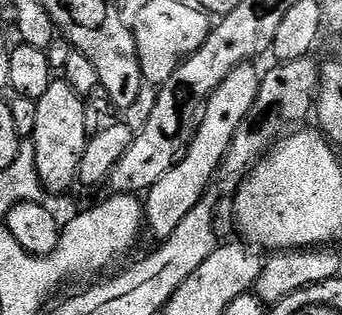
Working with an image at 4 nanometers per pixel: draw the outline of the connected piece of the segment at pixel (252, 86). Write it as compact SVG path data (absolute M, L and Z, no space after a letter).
M252 62L240 64L231 71L220 85L212 92L203 105L194 137L190 147L179 164L174 165L145 195L143 210L146 228L159 241L169 239L171 233L182 223L183 218L199 203L202 196L210 190L210 183L220 172L222 161L229 152L231 141L239 125L246 119L252 105L258 97L261 87L261 73Z

